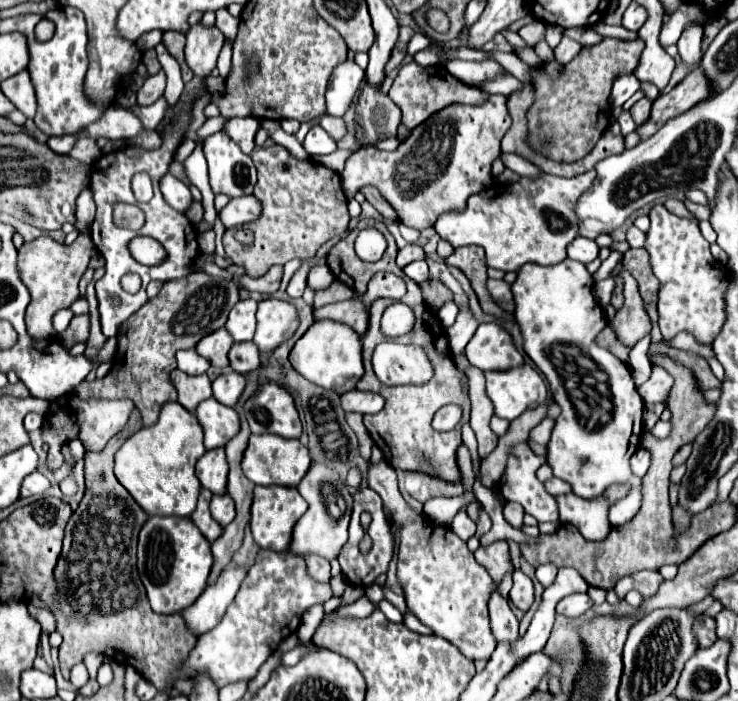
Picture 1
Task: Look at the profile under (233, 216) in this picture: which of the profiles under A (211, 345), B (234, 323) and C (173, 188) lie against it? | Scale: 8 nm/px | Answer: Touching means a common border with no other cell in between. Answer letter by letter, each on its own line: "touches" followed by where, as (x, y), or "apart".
A: apart
B: apart
C: apart

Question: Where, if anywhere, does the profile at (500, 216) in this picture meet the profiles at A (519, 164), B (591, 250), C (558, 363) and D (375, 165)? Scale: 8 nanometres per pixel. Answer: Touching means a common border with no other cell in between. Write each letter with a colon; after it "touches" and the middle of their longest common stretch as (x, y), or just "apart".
A: touches (532, 178)
B: touches (567, 245)
C: touches (541, 265)
D: touches (465, 204)

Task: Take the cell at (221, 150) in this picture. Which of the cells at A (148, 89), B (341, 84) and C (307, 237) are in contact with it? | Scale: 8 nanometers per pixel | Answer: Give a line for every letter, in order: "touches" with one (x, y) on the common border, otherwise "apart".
A: apart
B: apart
C: touches (256, 173)

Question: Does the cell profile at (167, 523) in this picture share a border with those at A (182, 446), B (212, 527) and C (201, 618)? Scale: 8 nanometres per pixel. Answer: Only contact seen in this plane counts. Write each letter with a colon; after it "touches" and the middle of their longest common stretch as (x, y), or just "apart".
A: touches (170, 515)
B: touches (200, 530)
C: touches (195, 601)

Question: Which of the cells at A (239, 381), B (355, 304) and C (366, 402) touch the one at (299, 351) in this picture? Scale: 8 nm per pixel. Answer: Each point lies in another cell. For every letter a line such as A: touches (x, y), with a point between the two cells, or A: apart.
A: apart
B: touches (342, 323)
C: touches (347, 391)

